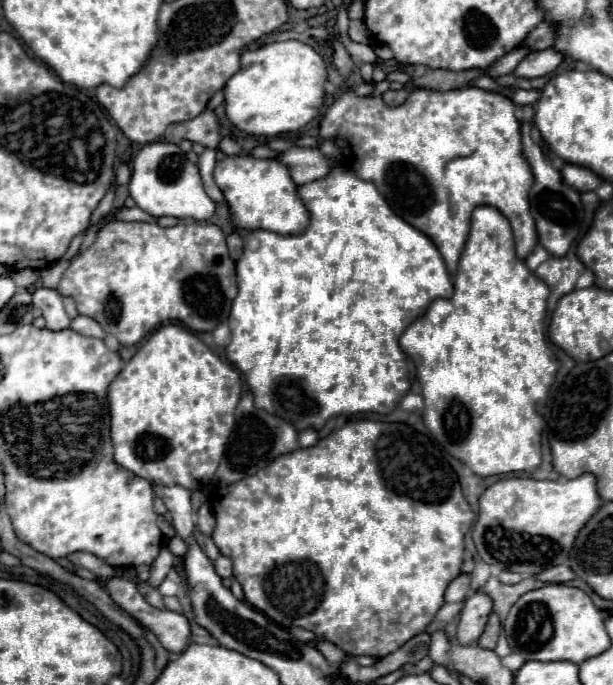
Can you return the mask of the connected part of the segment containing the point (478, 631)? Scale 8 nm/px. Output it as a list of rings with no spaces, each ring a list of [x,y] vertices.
[[[474,592],[464,600],[464,608],[460,612],[458,622],[458,634],[456,640],[460,644],[476,644],[478,638],[484,632],[484,626],[488,622],[488,614],[492,612],[492,602],[488,602],[486,594]]]

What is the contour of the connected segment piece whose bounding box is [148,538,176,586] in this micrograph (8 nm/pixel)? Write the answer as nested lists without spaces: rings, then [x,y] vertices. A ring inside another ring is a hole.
[[[168,538],[166,544],[160,548],[160,554],[156,556],[156,560],[154,560],[154,564],[152,564],[150,580],[148,580],[148,584],[152,584],[152,586],[158,586],[158,584],[166,578],[166,574],[170,572],[170,568],[174,566],[174,558],[176,558],[176,556],[170,552],[168,542],[170,542],[170,538]]]

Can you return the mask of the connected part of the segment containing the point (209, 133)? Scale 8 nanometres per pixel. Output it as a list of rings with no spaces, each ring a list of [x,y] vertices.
[[[206,108],[194,120],[168,126],[164,140],[172,142],[172,144],[180,144],[182,140],[190,140],[190,142],[198,142],[206,148],[216,150],[216,146],[220,142],[220,122],[216,118],[216,112]]]

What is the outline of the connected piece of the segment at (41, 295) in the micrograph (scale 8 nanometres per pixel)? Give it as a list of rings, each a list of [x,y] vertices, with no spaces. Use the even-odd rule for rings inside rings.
[[[36,288],[32,294],[32,302],[36,308],[42,310],[42,316],[46,320],[48,330],[66,330],[70,328],[70,318],[62,306],[62,296],[56,290],[48,288]]]

